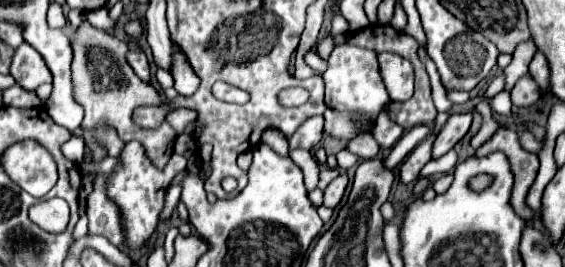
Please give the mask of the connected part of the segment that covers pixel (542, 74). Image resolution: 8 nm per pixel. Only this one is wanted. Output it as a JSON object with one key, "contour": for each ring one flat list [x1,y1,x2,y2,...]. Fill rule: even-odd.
{"contour":[[540,52,534,54,530,68,528,68,528,74,532,80,536,80,536,84,542,88,542,92,548,90,548,66,546,66,546,58]]}

